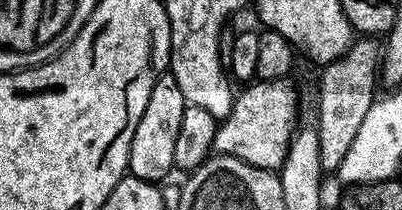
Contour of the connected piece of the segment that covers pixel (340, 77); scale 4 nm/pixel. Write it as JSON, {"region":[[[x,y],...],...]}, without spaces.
{"region":[[[362,36],[350,43],[350,47],[334,62],[325,63],[322,80],[318,84],[318,143],[320,144],[320,164],[323,171],[336,172],[348,156],[348,148],[352,148],[352,140],[356,140],[356,132],[360,132],[360,124],[364,124],[364,116],[372,108],[376,100],[374,85],[377,87],[380,82],[380,46],[373,37]]]}

